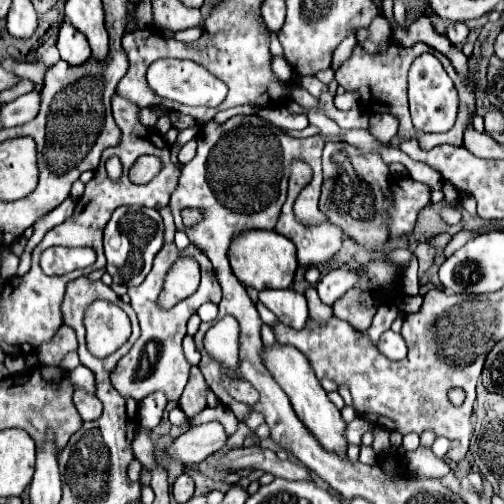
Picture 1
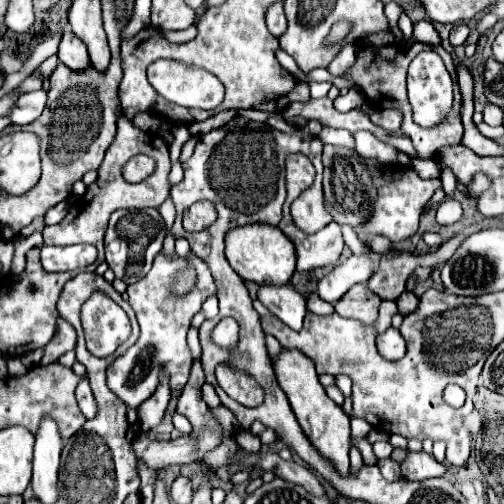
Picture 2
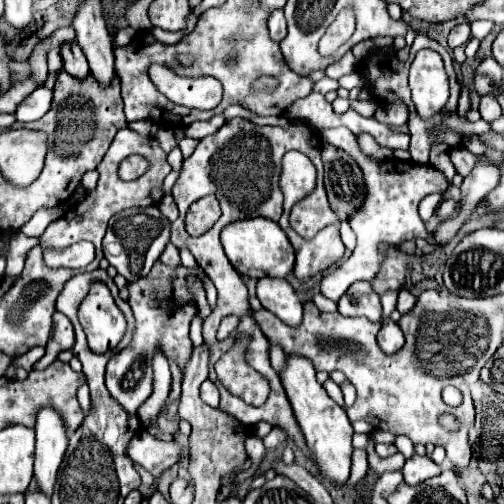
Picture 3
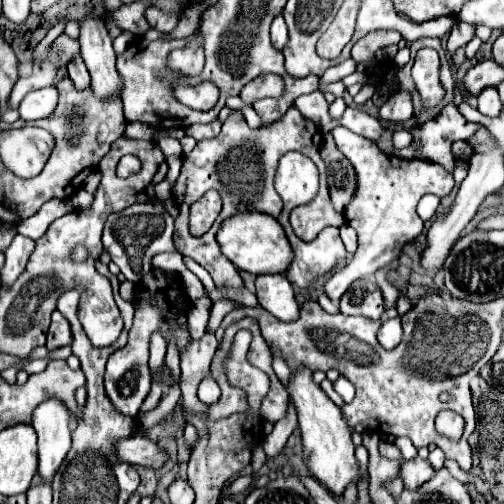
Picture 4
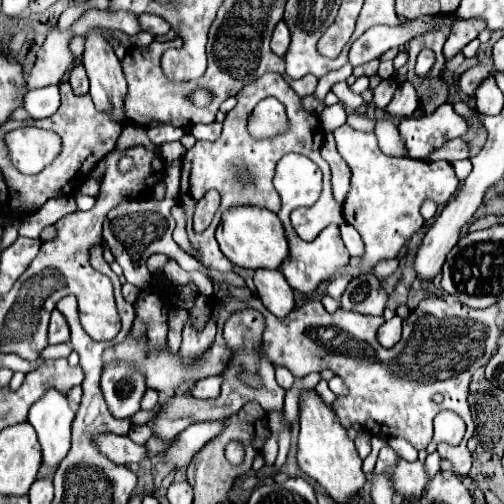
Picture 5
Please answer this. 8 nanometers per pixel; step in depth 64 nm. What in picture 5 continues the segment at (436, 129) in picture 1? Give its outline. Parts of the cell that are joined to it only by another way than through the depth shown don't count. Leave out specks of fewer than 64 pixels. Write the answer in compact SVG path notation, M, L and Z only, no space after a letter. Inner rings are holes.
M422 50L418 54L418 60L416 60L416 74L420 78L428 78L434 62L436 62L436 54L432 50Z

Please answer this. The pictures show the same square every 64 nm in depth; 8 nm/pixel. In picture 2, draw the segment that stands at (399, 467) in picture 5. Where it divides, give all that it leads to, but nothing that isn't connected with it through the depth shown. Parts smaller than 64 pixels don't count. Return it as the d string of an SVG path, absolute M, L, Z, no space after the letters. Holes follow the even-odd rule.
M408 452L406 460L402 462L402 476L406 480L426 480L426 478L440 478L446 474L446 466L438 462L432 454L426 452Z

